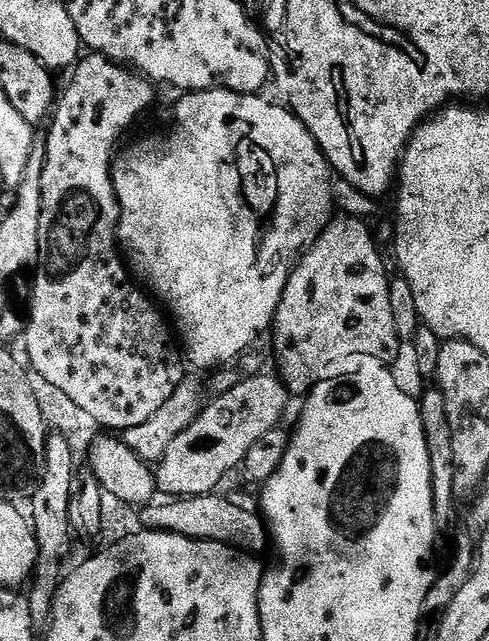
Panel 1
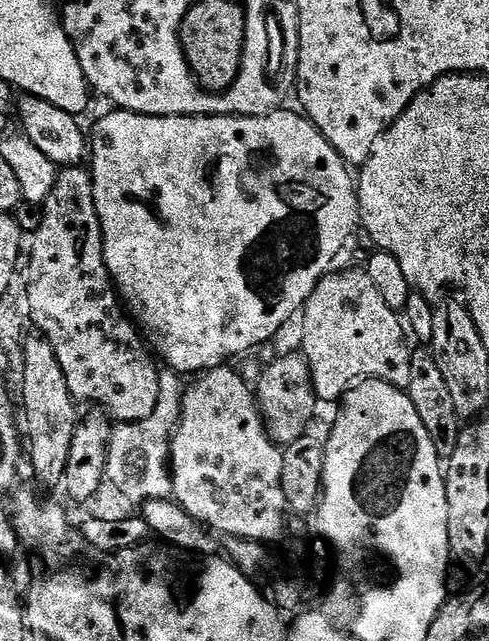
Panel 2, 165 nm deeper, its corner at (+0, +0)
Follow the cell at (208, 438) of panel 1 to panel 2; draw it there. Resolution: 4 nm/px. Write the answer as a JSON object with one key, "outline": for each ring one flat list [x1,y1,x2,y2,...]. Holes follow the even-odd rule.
{"outline":[[301,353,281,355,274,360,265,367,254,391,261,416,266,419,268,436,278,446,287,446,309,431,318,397,312,389,312,372]]}

